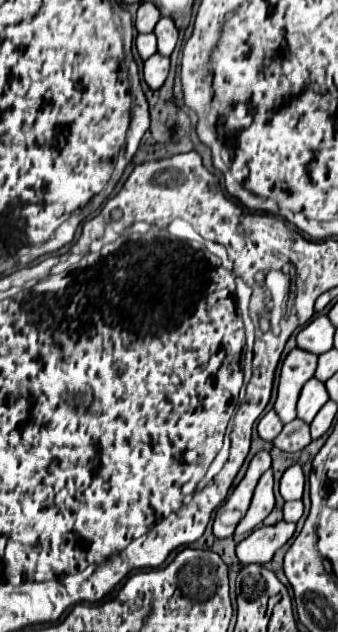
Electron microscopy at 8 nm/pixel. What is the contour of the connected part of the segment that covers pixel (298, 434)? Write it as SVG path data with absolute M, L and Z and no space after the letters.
M296 418L290 424L286 424L284 430L276 436L274 446L284 452L298 452L298 450L306 448L310 442L312 442L310 426L306 422L302 422L300 418Z

